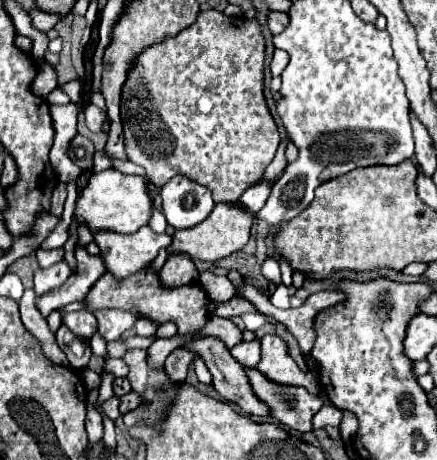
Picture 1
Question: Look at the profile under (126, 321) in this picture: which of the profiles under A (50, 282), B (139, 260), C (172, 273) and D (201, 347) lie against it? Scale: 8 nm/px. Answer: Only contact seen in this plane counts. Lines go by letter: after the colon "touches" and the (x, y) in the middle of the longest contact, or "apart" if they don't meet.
A: apart
B: apart
C: apart
D: apart

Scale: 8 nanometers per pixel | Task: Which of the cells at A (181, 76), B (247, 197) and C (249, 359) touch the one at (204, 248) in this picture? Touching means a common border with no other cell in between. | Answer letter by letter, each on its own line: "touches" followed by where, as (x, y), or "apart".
A: touches (226, 202)
B: touches (244, 210)
C: apart

